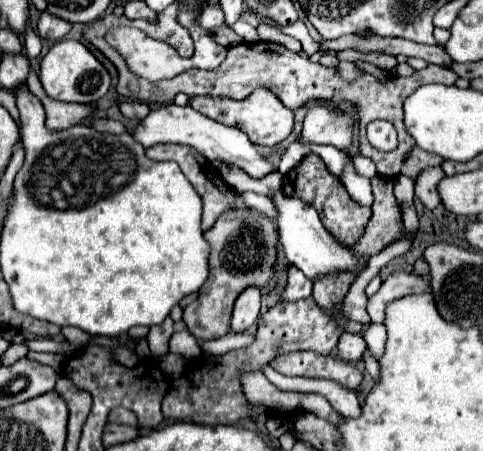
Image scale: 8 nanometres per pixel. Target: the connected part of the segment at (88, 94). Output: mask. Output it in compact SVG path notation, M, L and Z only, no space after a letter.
M62 40L62 42L56 42L42 58L40 82L48 92L48 96L52 96L54 100L92 104L108 92L112 78L110 78L110 72L96 60L96 56L88 46L84 46L78 40Z

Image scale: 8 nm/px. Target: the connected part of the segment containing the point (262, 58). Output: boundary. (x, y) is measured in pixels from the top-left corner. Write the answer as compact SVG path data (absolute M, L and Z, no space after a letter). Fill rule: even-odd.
M162 12L158 14L158 24L146 22L146 20L130 20L126 16L104 16L100 20L96 20L94 24L88 24L84 30L84 36L108 58L116 64L118 68L118 94L132 98L132 100L142 100L142 102L170 102L178 92L184 92L188 98L192 96L200 96L200 94L208 94L208 96L228 96L234 100L242 100L246 96L250 96L252 90L258 88L266 88L270 92L274 92L282 104L286 108L290 108L292 112L296 112L300 106L304 106L310 100L330 100L336 106L344 106L348 104L356 116L358 122L358 130L360 130L360 148L358 154L372 158L378 174L390 180L396 180L400 174L400 166L404 164L408 152L416 146L414 138L406 134L404 130L404 122L402 122L402 102L420 86L430 84L430 82L440 82L440 84L454 84L456 82L456 72L448 66L438 66L438 64L428 64L424 70L416 72L410 78L398 78L398 76L386 76L386 80L378 80L372 74L360 74L356 80L342 80L342 76L338 76L338 68L336 66L322 66L320 62L312 62L288 48L284 48L282 44L274 44L274 42L242 42L234 48L228 50L228 58L222 62L222 66L218 66L216 70L208 72L208 70L188 70L182 72L170 80L160 80L158 84L150 82L150 80L142 80L140 76L134 76L134 72L130 72L130 68L126 68L126 62L122 60L122 56L118 56L118 52L114 52L114 48L110 48L110 44L106 44L106 32L110 28L118 28L118 26L134 26L140 28L142 32L146 32L148 36L156 38L156 40L166 40L166 44L170 44L176 52L180 52L180 56L190 56L192 54L192 40L190 40L190 32L186 32L186 28L182 28L182 24L178 22L170 22L166 20L166 16L162 16ZM372 120L388 120L394 124L394 128L398 130L398 148L394 152L378 152L370 146L370 142L366 140L366 124Z

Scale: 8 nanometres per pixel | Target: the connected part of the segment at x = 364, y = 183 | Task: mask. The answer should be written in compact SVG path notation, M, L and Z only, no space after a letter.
M352 164L346 168L346 172L344 172L344 176L342 176L342 182L344 182L348 194L350 194L358 204L362 204L362 206L372 206L372 200L374 200L374 198L372 198L372 190L370 190L370 180L358 176L358 174L354 172L354 166L352 166Z

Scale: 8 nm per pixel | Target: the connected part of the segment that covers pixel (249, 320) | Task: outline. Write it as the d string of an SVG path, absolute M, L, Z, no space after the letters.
M250 286L240 292L240 296L234 302L234 312L232 312L232 332L242 332L250 328L260 312L260 288Z

